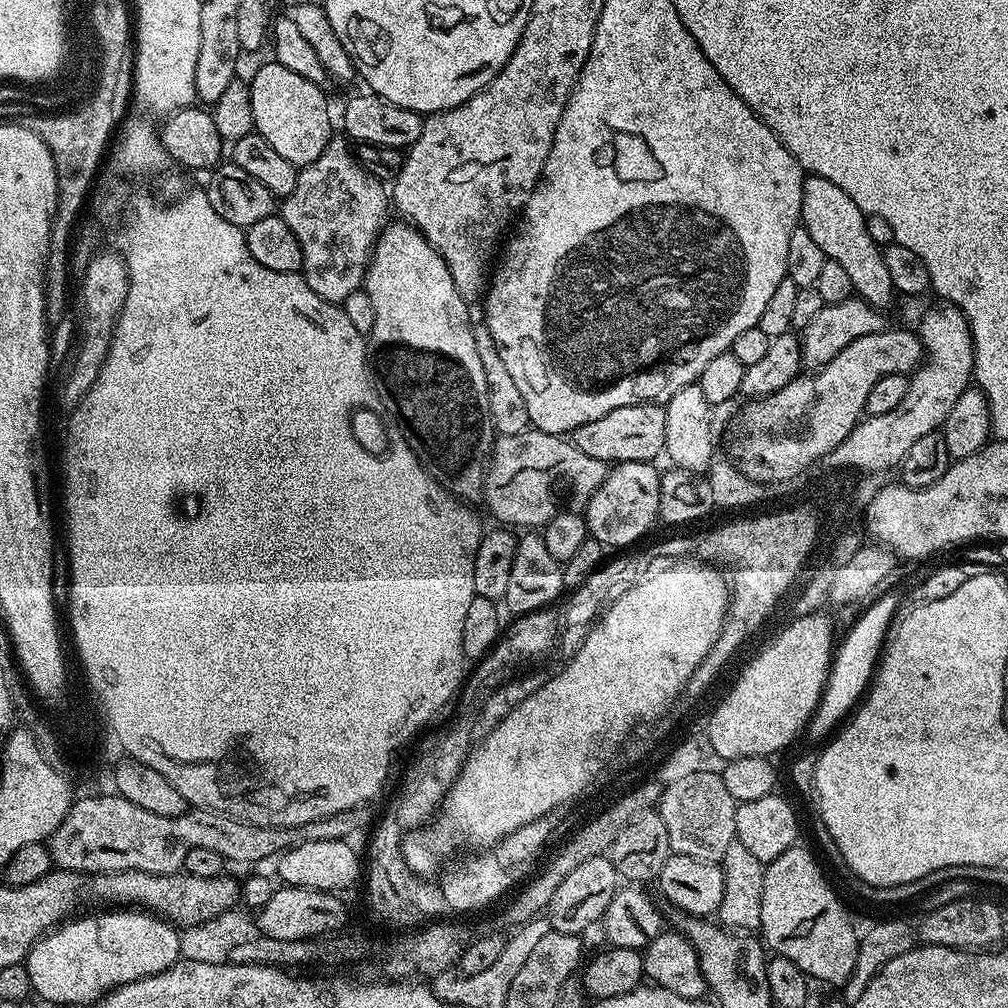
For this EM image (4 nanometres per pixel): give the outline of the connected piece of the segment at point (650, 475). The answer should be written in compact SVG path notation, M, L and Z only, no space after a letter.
M616 462L608 469L608 477L594 490L582 515L588 523L591 539L609 549L624 550L627 544L640 540L658 520L658 490L660 489L661 469L655 463Z

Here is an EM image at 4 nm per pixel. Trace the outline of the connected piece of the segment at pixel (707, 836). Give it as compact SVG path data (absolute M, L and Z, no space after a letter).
M694 773L667 785L658 805L658 815L666 822L672 852L711 864L719 862L726 854L726 846L737 843L737 803L730 790L726 790L723 775L718 773Z

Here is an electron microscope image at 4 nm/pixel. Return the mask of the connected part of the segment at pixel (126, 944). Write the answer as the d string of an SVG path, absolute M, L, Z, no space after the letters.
M132 906L100 911L61 923L28 951L26 963L37 997L52 1004L92 1006L123 984L158 974L181 959L180 932L163 916Z

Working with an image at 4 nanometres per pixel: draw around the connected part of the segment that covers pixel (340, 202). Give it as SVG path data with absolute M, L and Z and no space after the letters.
M336 134L312 164L297 171L294 194L283 197L279 205L279 215L302 246L304 281L332 304L343 305L350 294L361 291L373 249L389 219L390 196L380 184L381 177L362 167L353 145Z

